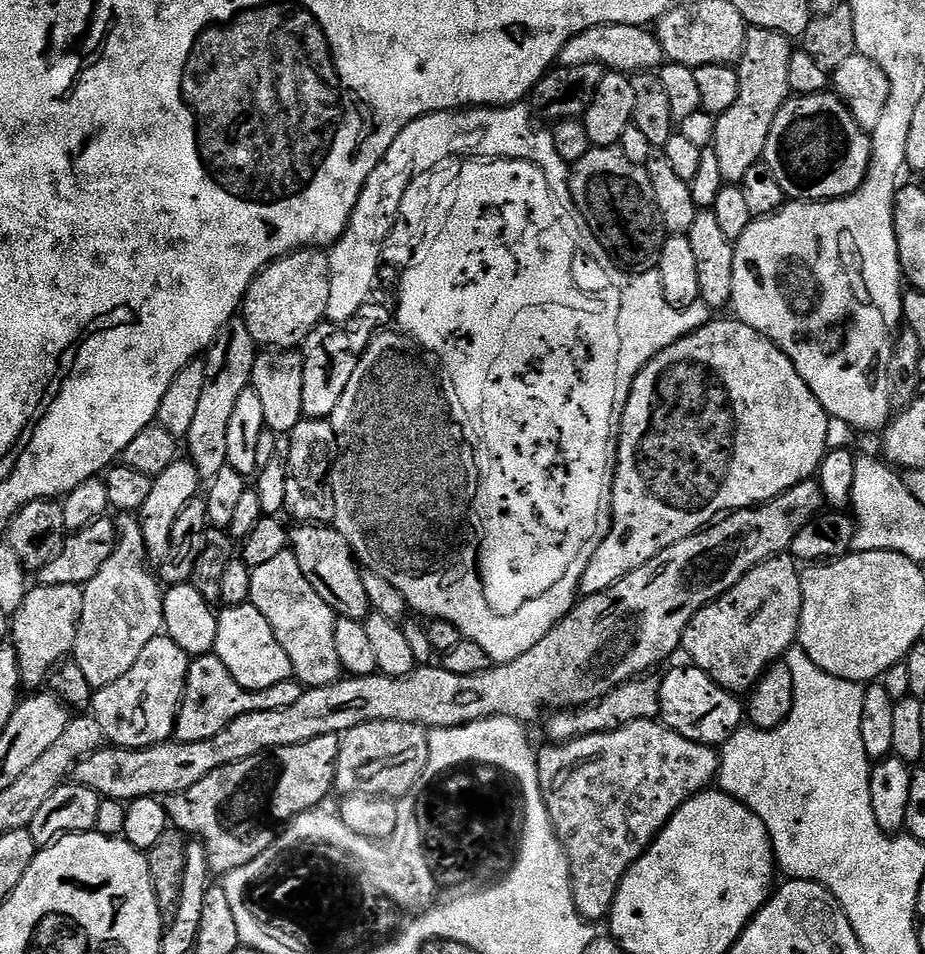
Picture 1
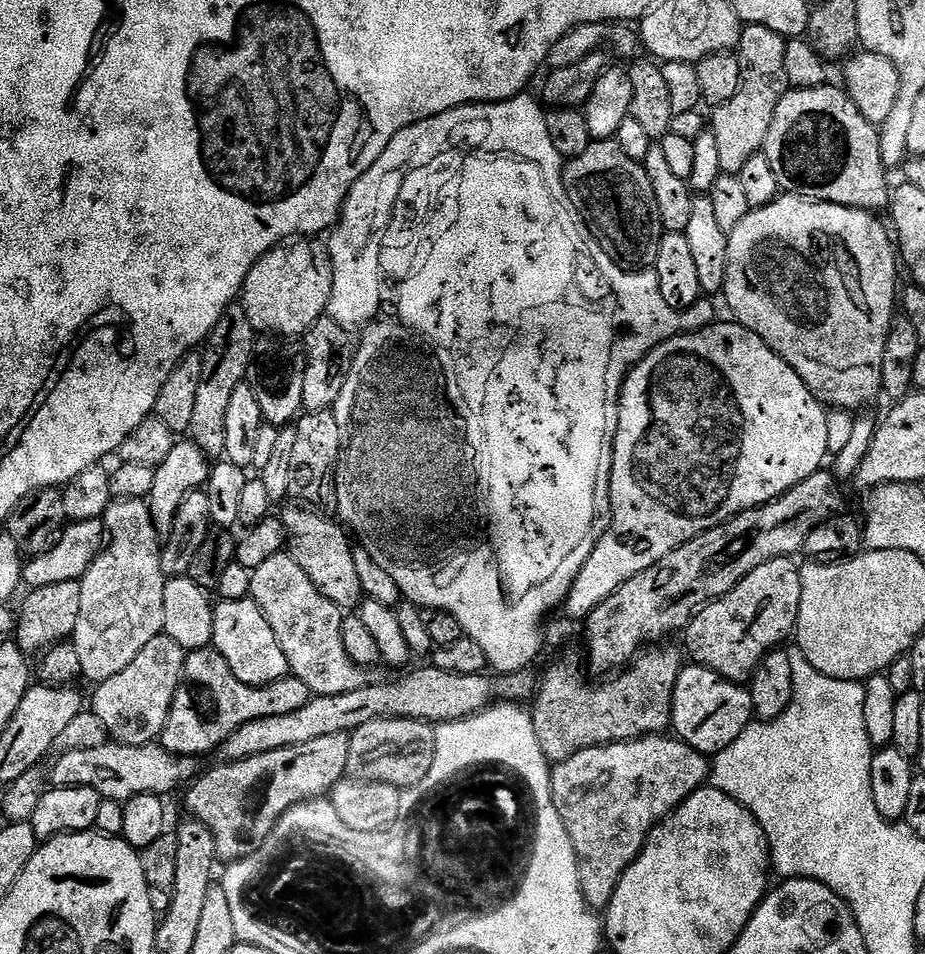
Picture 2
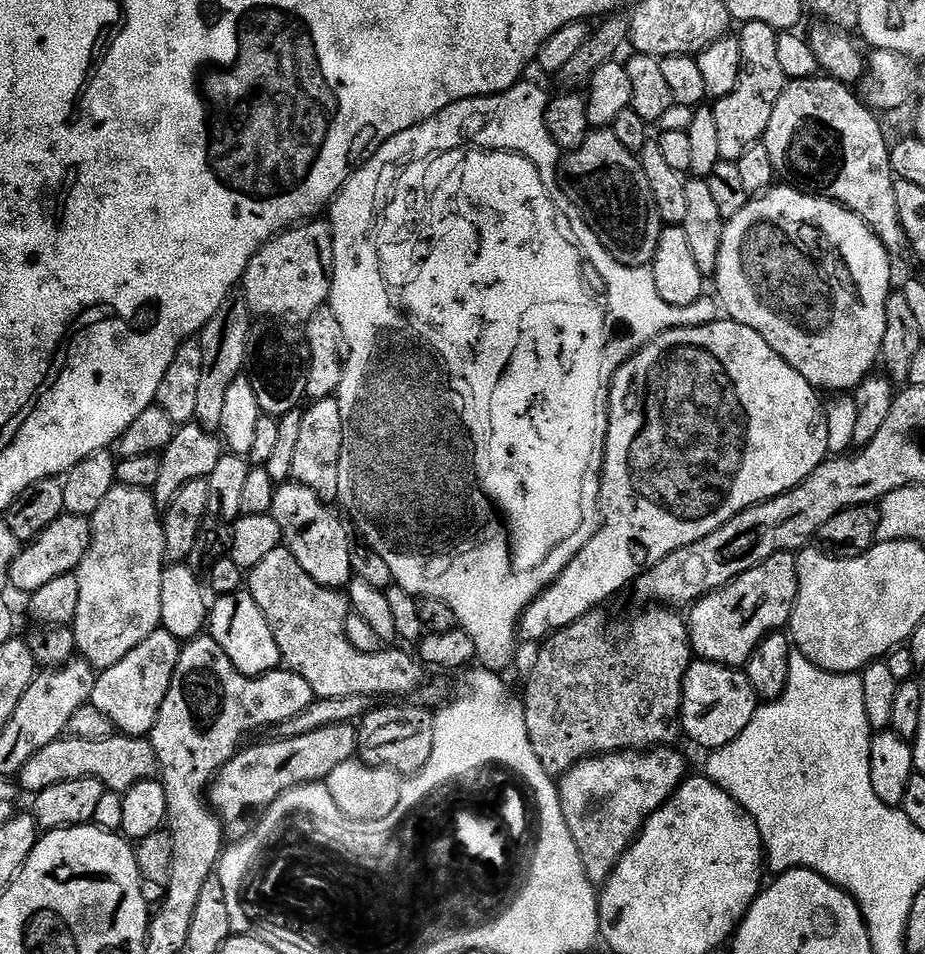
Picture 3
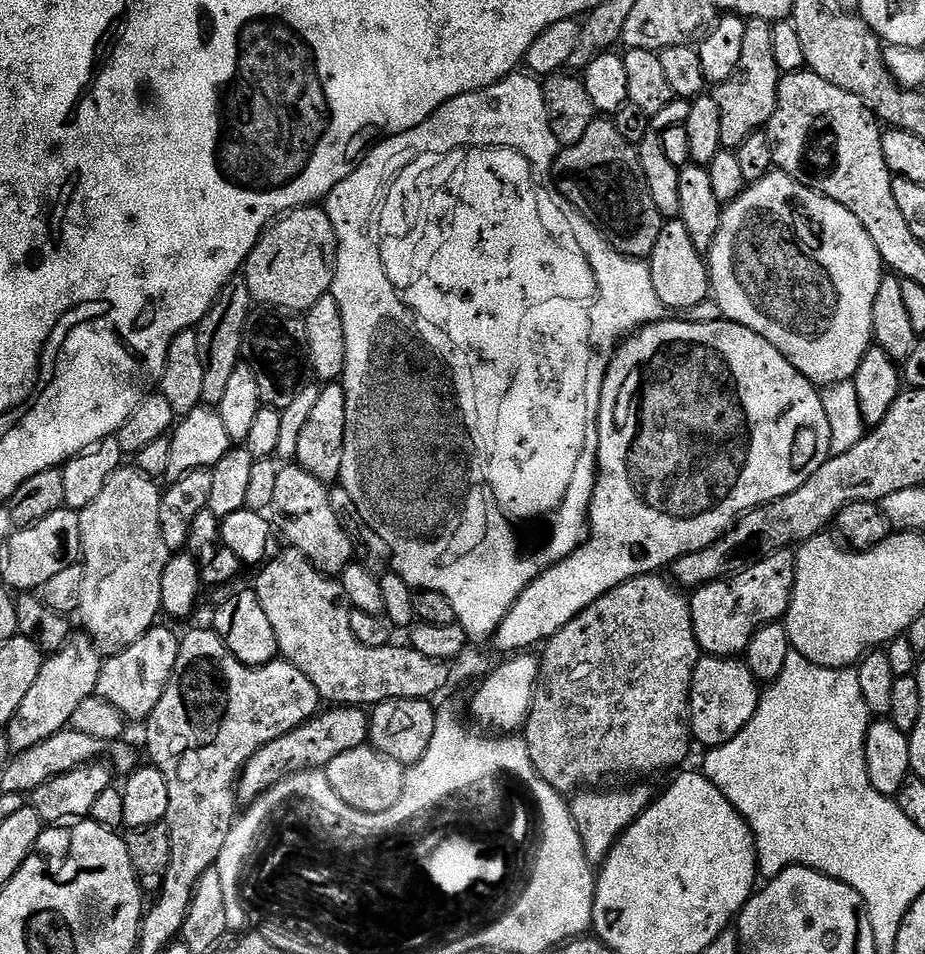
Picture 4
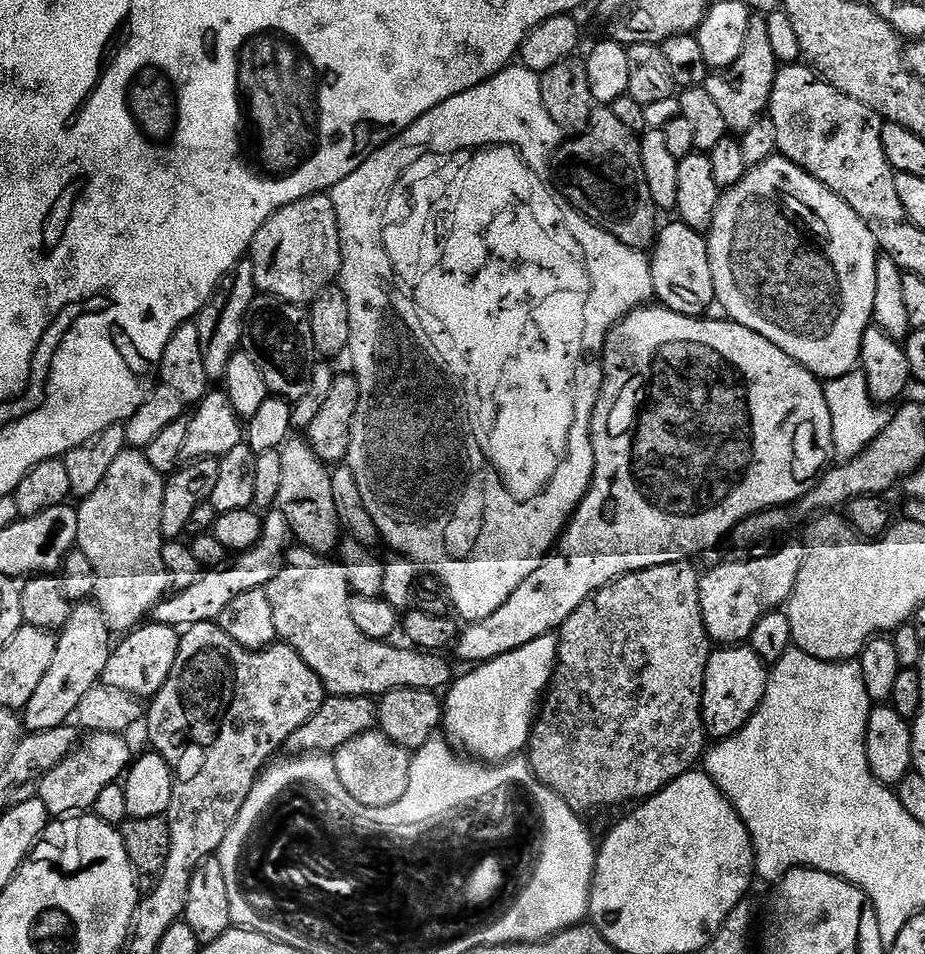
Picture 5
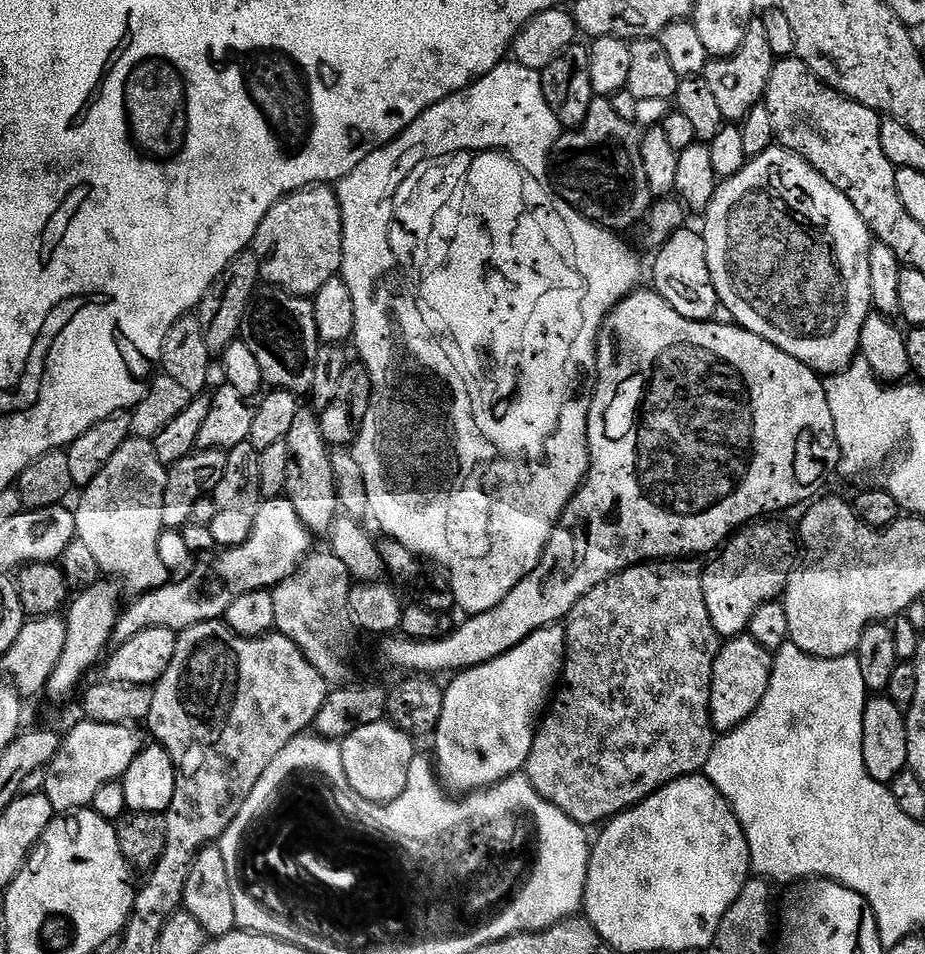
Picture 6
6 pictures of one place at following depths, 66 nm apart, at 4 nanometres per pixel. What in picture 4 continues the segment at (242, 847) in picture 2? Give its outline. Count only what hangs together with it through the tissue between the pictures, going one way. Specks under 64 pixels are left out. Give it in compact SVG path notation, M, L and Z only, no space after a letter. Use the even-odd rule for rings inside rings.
M332 706L327 710L321 711L301 728L270 742L265 748L258 750L258 754L254 754L250 762L246 762L238 781L238 796L241 801L253 802L296 772L323 769L331 760L338 758L338 754L346 754L346 750L362 748L369 743L370 716L363 707Z

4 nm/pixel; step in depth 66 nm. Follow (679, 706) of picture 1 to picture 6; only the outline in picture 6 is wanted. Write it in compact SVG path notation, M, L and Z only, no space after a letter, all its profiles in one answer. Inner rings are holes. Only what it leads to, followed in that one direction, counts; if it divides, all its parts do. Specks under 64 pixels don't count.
M746 634L729 639L721 647L714 662L708 703L712 726L717 733L734 731L739 724L746 722L746 718L750 718L750 714L754 714L754 710L758 710L770 686L773 659L773 653L758 646L758 642L754 642Z

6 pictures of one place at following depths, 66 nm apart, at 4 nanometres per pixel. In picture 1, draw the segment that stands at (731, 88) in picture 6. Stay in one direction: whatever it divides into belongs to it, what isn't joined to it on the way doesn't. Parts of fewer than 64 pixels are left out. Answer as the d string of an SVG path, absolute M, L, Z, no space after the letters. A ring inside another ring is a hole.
M749 27L746 46L738 61L738 102L716 117L716 129L711 148L718 154L720 173L725 185L738 186L746 178L750 166L764 159L770 126L778 118L778 110L793 95L790 90L789 67L794 51L793 41L778 30Z

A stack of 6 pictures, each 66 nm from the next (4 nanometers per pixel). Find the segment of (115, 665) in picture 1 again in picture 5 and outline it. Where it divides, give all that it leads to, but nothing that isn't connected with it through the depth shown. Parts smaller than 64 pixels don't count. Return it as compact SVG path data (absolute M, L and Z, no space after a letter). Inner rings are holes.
M125 450L118 458L114 458L114 466L110 466L110 470L106 473L106 478L102 478L102 486L98 486L98 490L94 490L94 494L83 497L79 501L76 513L78 514L78 538L76 539L78 551L86 554L86 558L90 562L93 573L100 574L100 572L108 572L105 576L97 575L94 580L94 604L101 616L104 617L105 624L113 633L127 634L137 627L145 619L146 612L151 613L161 598L165 595L164 584L169 583L170 576L166 571L166 560L162 555L160 556L160 547L166 544L163 536L160 534L160 515L162 514L162 506L164 505L164 485L166 483L165 477L158 470L154 470L154 466L150 466L150 462L145 458L143 451L140 450Z

